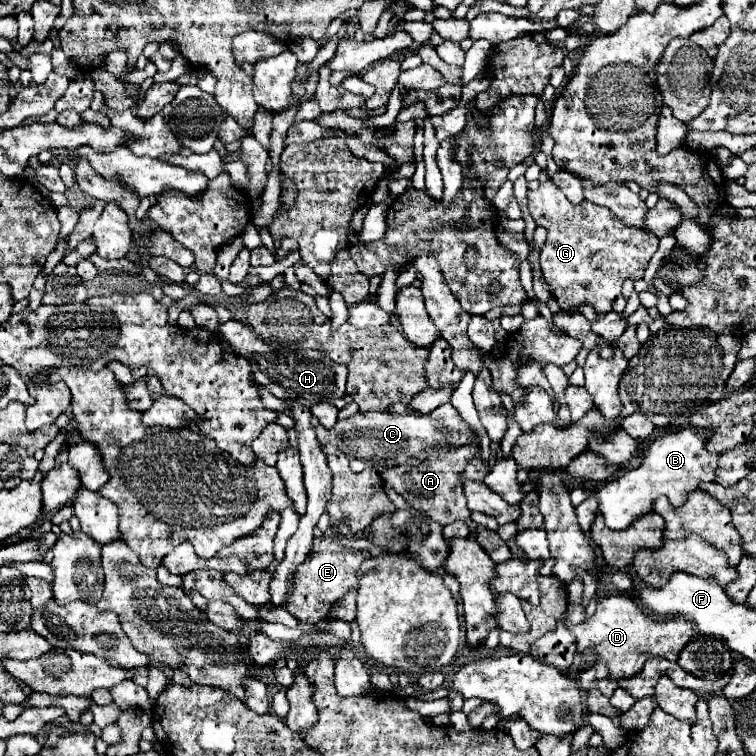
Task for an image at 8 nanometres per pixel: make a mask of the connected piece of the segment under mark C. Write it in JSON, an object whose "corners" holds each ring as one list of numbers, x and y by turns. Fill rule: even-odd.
{"corners":[[449,402,435,408,431,414,425,414,425,416,407,416,407,414,389,414,389,412,357,412,357,416,339,420,332,429,336,436,335,442,331,440,331,430,321,428,321,424,315,428,317,438,321,444,335,444,337,448,341,448,341,452,345,452,345,456,349,458,353,472,361,472,367,466,381,470,381,468,391,468,397,464,407,464,409,458,427,450,427,446,449,444,453,448,453,446,467,444,471,440,469,426,459,418,457,410]]}

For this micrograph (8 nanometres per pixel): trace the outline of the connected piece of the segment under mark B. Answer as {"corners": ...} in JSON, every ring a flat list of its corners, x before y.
{"corners":[[691,424,671,432,671,434,663,434,655,440,651,440,643,452,643,462,639,468,635,470,625,470,625,474,621,474,617,480,607,482,601,490,599,490,599,512,605,516,605,524,613,530,623,530,627,526,633,524,633,520,637,520,639,516,647,514,653,510,653,500,659,498,661,494,665,494,673,506,681,506,687,498,687,492,697,490,699,482,713,482,715,470,717,470,717,460,719,460,719,452,709,452,707,444,709,444,709,436,711,430,705,428,693,428]]}

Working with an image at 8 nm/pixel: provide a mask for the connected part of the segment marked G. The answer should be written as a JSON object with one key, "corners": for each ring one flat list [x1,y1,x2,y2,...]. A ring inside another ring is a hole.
{"corners":[[545,182,537,190,529,190,527,200,529,200,529,214,533,216,533,220,539,226,547,228,547,232,549,232,547,242,541,250,541,272,543,272,545,282,549,284,551,294,555,296,555,300,559,302,563,312,567,312,569,308,579,306,579,304,591,304,597,314,611,312,613,300,621,294,623,280,625,278,633,278,633,280,643,278,643,272,645,272,651,256,657,252,657,244,659,244,657,236,653,236,645,230,625,226,621,220,617,220,617,216,609,208,591,204,589,200,583,200,577,206,571,204,553,182]]}

